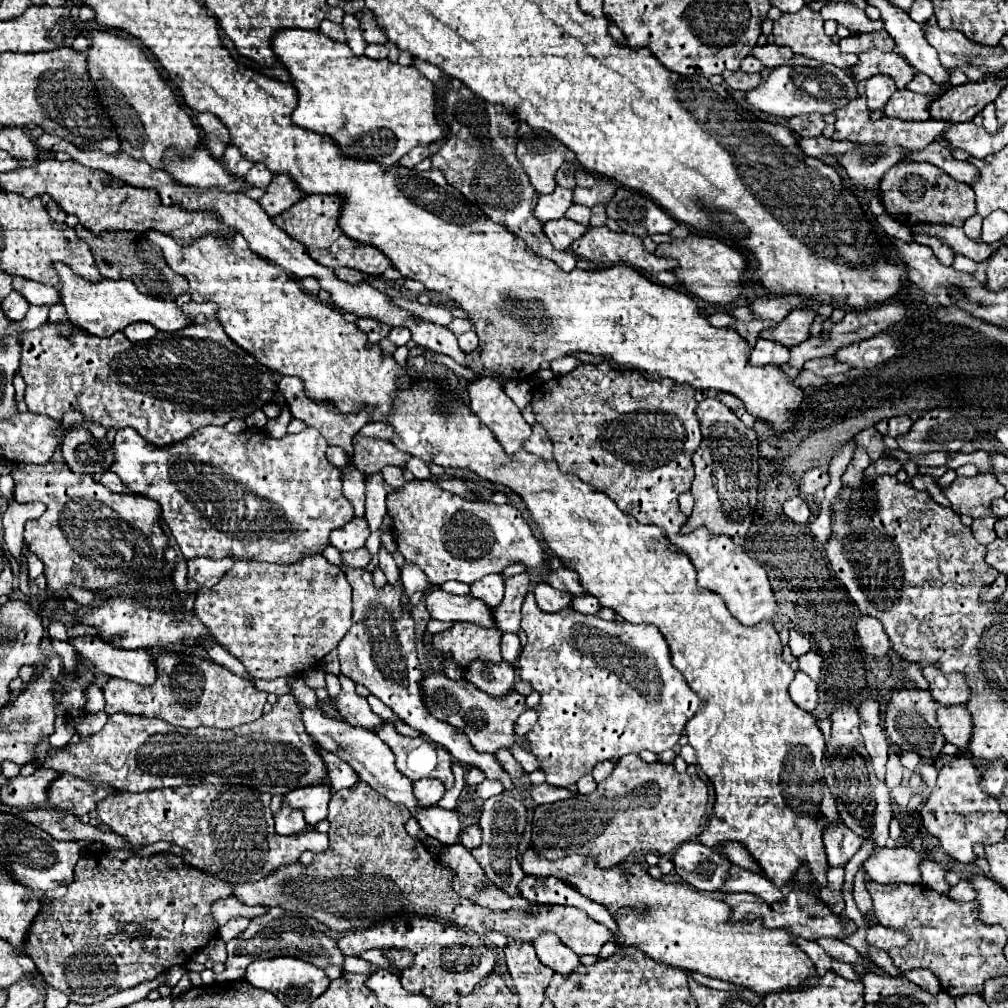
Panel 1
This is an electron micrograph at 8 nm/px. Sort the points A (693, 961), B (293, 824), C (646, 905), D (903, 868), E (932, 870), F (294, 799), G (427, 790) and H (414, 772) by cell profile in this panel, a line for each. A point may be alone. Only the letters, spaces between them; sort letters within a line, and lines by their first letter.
A C
B
D
E
F
G
H

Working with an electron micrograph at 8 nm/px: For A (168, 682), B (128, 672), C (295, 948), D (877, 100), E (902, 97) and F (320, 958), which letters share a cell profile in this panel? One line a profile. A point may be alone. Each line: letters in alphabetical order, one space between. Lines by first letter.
A
B
C F
D
E

